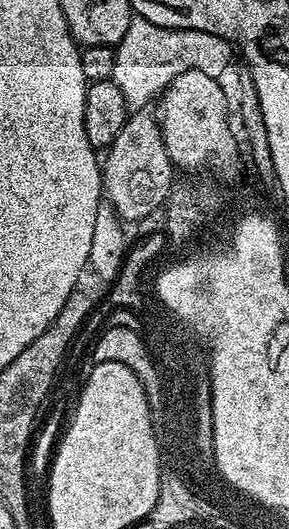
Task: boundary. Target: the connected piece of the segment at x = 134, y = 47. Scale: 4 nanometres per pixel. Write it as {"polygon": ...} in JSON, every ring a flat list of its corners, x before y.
{"polygon":[[134,18,127,26,127,34,115,46,115,70,112,79,119,86,130,113,142,111,148,100,156,101,169,81,187,70,200,70,208,76,224,76,230,71,235,49,219,34,207,34,190,28,164,28,150,20]]}

